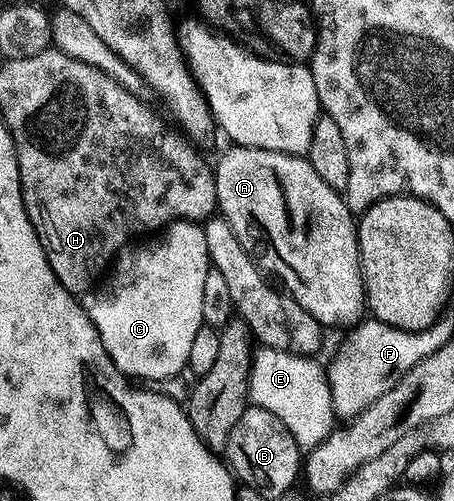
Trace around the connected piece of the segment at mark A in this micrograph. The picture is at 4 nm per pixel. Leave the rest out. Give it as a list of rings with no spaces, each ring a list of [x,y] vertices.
[[[235,144],[229,145],[227,148],[229,150],[217,160],[216,166],[214,162],[216,205],[219,213],[221,215],[224,213],[223,221],[235,232],[237,240],[242,244],[242,248],[252,256],[261,271],[271,275],[287,293],[291,294],[295,302],[302,304],[302,308],[306,308],[306,312],[310,312],[310,316],[317,318],[321,327],[344,326],[343,328],[351,328],[355,326],[357,322],[365,317],[366,299],[364,296],[364,277],[360,271],[360,245],[356,239],[358,222],[353,211],[349,210],[348,203],[344,201],[337,190],[330,188],[330,184],[326,184],[326,180],[322,180],[322,176],[318,176],[318,172],[314,172],[314,168],[309,164],[307,157],[295,154],[279,154],[273,150],[237,146]]]

